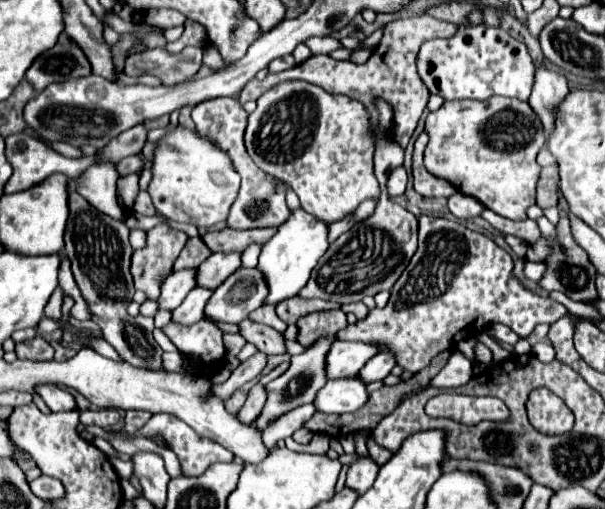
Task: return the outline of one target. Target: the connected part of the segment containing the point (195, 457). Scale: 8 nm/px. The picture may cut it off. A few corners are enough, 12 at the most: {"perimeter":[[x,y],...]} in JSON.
{"perimeter":[[153,414],[135,438],[161,436],[183,476],[201,476],[233,454],[173,414]]}

